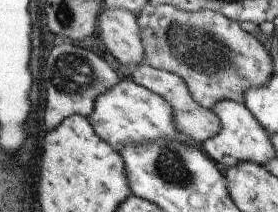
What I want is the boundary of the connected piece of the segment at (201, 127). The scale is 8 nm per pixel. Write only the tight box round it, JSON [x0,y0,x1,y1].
[130,64,222,143]

